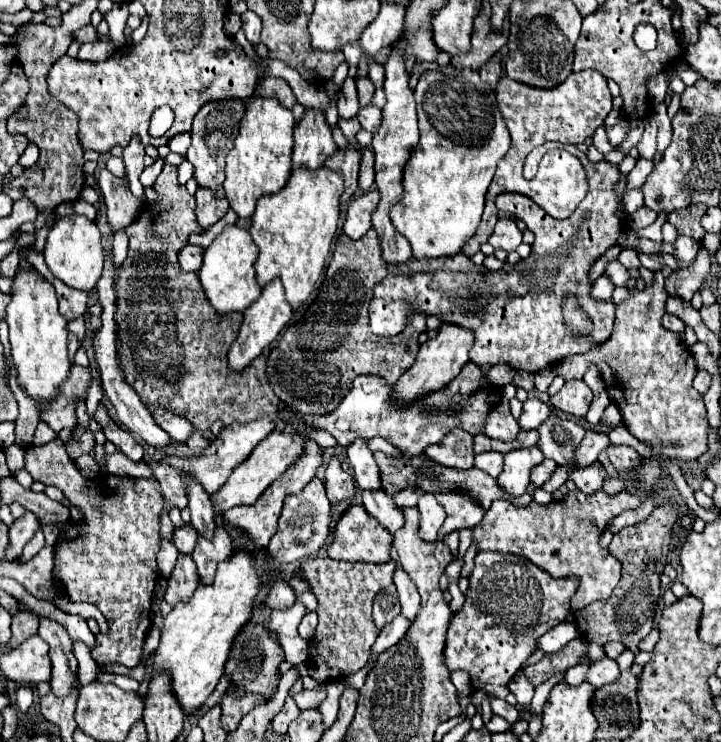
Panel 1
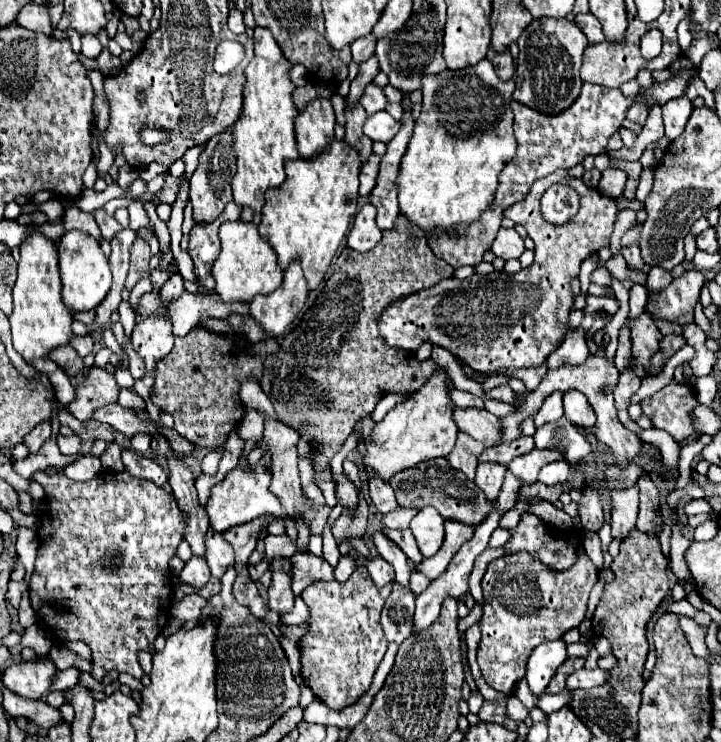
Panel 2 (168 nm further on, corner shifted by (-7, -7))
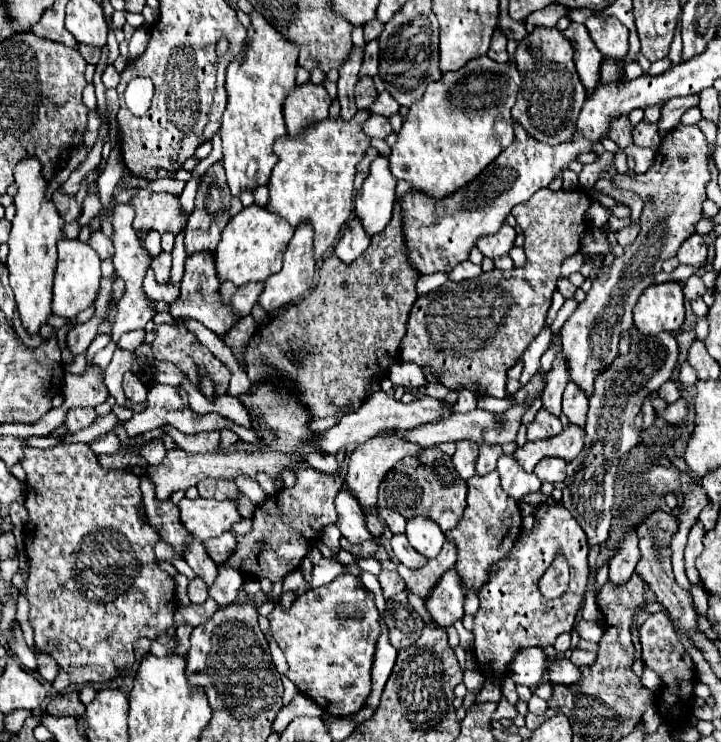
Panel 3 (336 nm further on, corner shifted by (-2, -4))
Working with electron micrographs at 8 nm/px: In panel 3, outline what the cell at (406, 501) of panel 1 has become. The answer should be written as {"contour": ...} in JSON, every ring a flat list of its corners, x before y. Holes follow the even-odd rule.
{"contour":[[366,513,366,529,370,531,372,537,380,537,382,531,384,531,384,525,382,525,382,521,376,515]]}

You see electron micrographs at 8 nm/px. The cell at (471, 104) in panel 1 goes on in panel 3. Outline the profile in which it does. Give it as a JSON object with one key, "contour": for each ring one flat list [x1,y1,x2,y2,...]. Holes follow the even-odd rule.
{"contour":[[478,57,466,63,460,71,444,73,440,81,430,83,426,93,414,107,410,107,404,125,392,145,390,171,396,179,408,181,414,189,428,193,434,199,442,199,466,183,470,183,486,165,490,165,512,141,514,129,510,119,510,109,516,103,516,95,522,87,522,77,512,63,496,63,490,57]]}

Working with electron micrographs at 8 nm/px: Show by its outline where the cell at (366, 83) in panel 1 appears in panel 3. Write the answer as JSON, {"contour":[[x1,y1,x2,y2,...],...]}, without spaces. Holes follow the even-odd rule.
{"contour":[[360,77,360,81,356,83,354,89,354,99,356,99,356,107,358,109,368,109,374,101,376,101,376,89,372,83,372,77]]}

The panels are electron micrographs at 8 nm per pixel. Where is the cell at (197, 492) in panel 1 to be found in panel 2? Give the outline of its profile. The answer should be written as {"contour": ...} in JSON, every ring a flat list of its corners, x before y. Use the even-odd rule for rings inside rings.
{"contour":[[209,530,207,532,207,562,209,562,209,568,211,568,211,574,215,578,221,578,223,572,227,570,227,566,235,564,235,558,233,558,233,550,231,546,227,546,227,540,223,538,221,532,215,532,215,530]]}

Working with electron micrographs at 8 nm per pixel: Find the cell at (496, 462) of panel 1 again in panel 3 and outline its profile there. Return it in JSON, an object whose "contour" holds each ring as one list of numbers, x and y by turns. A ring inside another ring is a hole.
{"contour":[[492,471,484,477,474,475,472,479,468,479,468,507,458,525,446,533,446,539,454,543,458,551,456,573,460,577,464,595,482,589,482,585,490,575,492,565,496,565,510,553,520,533,522,533,522,515,518,501,504,493,498,479,498,471]]}

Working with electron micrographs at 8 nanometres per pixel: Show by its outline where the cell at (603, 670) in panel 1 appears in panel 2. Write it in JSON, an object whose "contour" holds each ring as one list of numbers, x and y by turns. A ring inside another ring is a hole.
{"contour":[[595,668,595,670,577,670,567,678,567,688,577,690,577,688,597,688,607,682,607,670]]}

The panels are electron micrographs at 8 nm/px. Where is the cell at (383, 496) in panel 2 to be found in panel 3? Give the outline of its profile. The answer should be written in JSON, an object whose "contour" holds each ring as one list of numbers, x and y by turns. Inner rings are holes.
{"contour":[[380,509,378,515,380,515,382,523,388,527,388,531,390,531,392,535,396,535,396,533,404,533,404,531,406,531,406,529,404,529,404,527,406,527,406,519,404,519,402,515,398,515,396,511]]}

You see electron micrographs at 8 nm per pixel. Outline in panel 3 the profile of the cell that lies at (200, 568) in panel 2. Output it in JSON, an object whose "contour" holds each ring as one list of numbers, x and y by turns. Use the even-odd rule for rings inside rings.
{"contour":[[196,577,194,581,190,581,190,585,188,585,188,597,190,597,190,601,192,603,204,603,206,599,208,599,208,585,200,579,200,577]]}

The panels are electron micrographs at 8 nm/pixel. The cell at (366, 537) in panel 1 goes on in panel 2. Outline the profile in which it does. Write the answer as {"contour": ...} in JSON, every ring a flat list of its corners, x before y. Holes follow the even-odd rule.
{"contour":[[381,556,373,558,373,562,367,564,367,570,377,586,385,586,387,582,395,580,395,570,391,570,391,564,387,560,383,560]]}

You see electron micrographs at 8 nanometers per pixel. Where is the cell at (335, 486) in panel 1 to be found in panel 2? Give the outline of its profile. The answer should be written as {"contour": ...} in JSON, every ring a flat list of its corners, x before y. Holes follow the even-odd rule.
{"contour":[[359,492,359,506,357,506,355,514,343,512,335,520,335,524,331,528,335,540,341,542,343,538,361,538,365,534,365,528,367,528,367,514,369,514,369,508,367,508,365,496,363,496,363,492]]}

